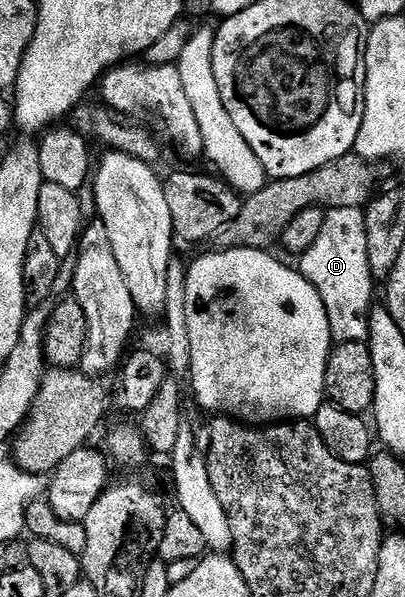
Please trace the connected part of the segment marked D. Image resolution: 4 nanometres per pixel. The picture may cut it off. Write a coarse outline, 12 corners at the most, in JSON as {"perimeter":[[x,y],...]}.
{"perimeter":[[334,208],[298,271],[332,339],[364,342],[372,313],[364,208]]}

